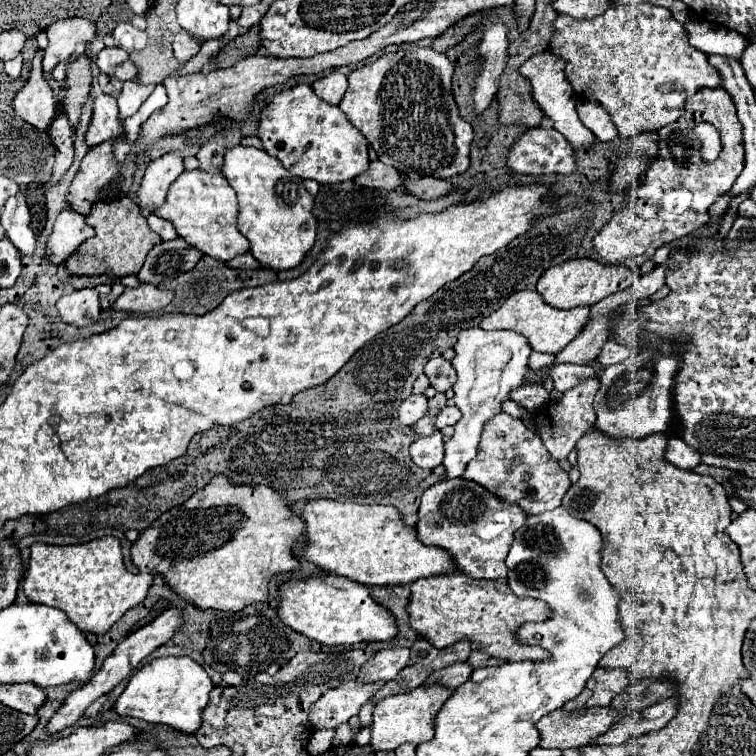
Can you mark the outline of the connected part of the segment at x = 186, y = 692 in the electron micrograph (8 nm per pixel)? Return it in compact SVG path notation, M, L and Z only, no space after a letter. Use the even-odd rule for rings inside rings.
M159 657L159 659L153 659L151 663L143 665L135 675L131 675L125 691L115 701L115 711L121 717L137 717L147 723L169 725L181 733L195 733L199 729L199 725L203 723L203 709L209 703L211 689L213 689L213 683L211 683L209 675L191 657Z

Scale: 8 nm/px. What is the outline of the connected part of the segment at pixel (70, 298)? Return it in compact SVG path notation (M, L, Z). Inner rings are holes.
M79 289L69 295L63 295L57 301L59 315L65 323L77 327L89 327L99 319L99 295L95 289Z

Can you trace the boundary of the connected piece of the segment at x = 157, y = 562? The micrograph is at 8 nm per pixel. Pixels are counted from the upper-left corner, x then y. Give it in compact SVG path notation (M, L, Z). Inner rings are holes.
M213 477L205 489L193 493L183 505L173 507L155 519L135 541L131 559L141 571L163 575L185 601L191 601L199 609L239 611L245 605L267 601L269 581L275 575L301 569L299 559L293 555L293 543L303 537L303 531L303 521L285 505L283 495L275 493L275 489L265 485L233 485L223 477Z

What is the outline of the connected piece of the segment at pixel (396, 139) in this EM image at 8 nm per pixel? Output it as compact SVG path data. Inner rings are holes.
M411 47L407 51L387 53L375 63L363 65L347 75L349 89L343 95L339 109L363 133L369 145L377 151L379 161L405 173L407 177L439 177L449 179L461 175L469 167L469 145L473 139L471 125L461 119L459 107L451 91L453 63L431 47Z

